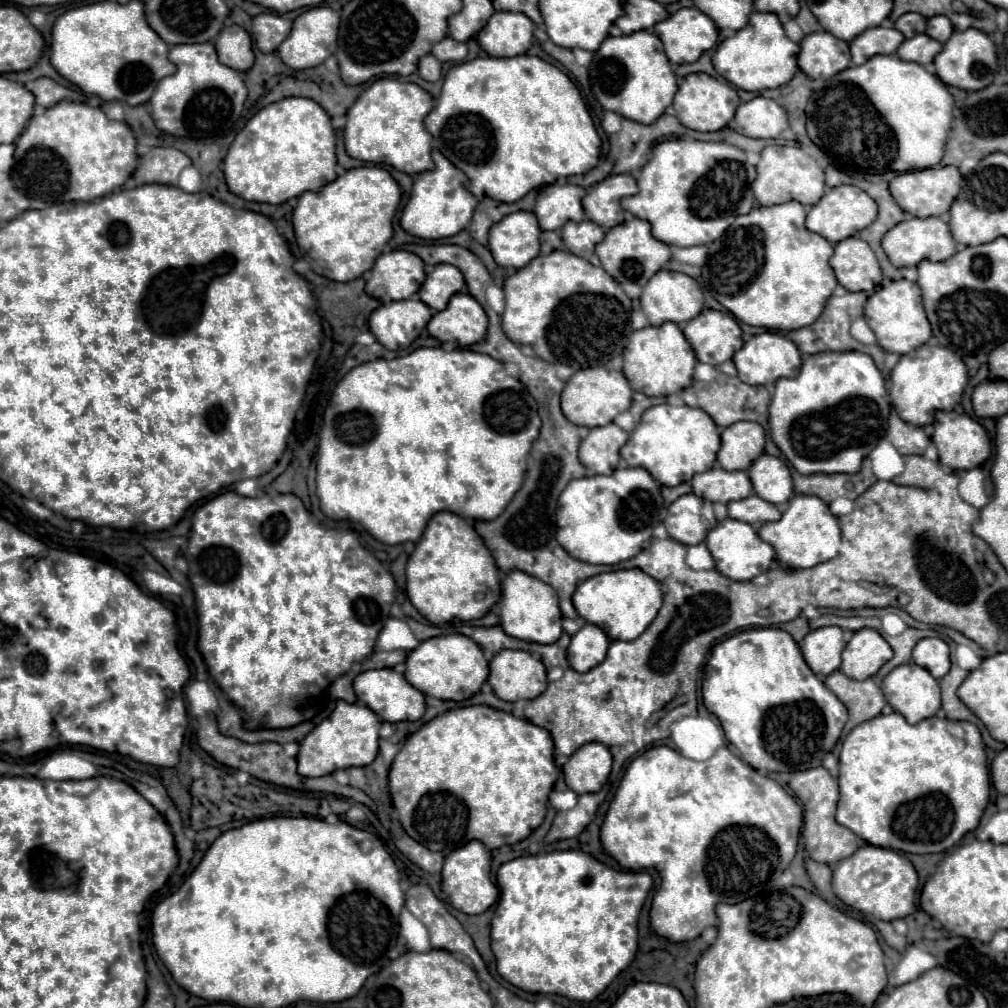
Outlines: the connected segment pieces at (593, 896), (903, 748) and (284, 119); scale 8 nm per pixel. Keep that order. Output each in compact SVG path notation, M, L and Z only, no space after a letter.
M552 851L552 853L538 853L538 855L524 855L518 859L512 859L508 863L504 863L498 873L496 873L496 883L500 891L500 896L496 904L496 911L491 922L491 949L496 955L496 963L498 963L498 973L510 981L514 987L524 989L528 993L554 993L554 995L564 995L568 999L574 1001L594 1001L600 993L604 993L604 989L618 977L620 971L624 971L636 951L638 951L638 917L642 911L642 905L648 897L648 891L654 885L654 879L650 873L646 871L616 871L604 863L600 863L598 859L594 859L590 853L584 851Z
M896 711L864 721L846 735L840 751L838 781L840 801L836 821L870 845L904 853L942 853L952 849L968 831L976 829L990 801L986 751L974 723L930 717L910 725Z
M286 97L260 109L236 135L224 157L228 189L256 203L280 205L336 179L336 133L328 113L312 99Z

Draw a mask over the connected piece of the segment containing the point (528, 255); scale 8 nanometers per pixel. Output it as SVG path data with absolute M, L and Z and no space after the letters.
M518 211L492 225L488 249L498 265L520 269L540 255L540 233L536 215Z

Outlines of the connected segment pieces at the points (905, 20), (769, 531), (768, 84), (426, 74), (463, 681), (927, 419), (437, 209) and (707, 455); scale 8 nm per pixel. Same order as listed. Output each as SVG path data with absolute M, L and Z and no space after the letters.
M904 13L898 21L896 21L896 29L910 39L912 35L920 35L926 29L926 19L920 13Z
M794 495L782 513L782 519L774 523L764 523L758 535L766 543L772 543L776 551L776 559L784 567L792 567L792 569L806 569L830 561L832 557L836 557L840 547L838 519L830 513L828 505L822 499L810 495Z
M752 11L748 25L720 43L720 47L712 57L712 63L718 75L722 75L738 89L764 91L764 89L782 87L794 77L794 73L798 71L796 67L798 53L800 45L786 37L776 15Z
M426 55L418 63L418 75L426 81L438 81L442 77L442 63L434 55Z
M442 635L422 641L406 659L406 679L424 695L444 701L466 701L476 695L488 679L488 661L482 649L466 635Z
M922 345L900 357L898 365L892 369L892 375L886 380L886 389L900 419L924 427L934 423L936 411L952 411L962 401L966 383L968 369L954 351L940 345Z
M434 151L432 159L436 167L418 175L412 187L412 195L400 217L402 229L420 239L444 239L460 233L468 227L472 211L478 203L476 197L466 189L468 179L464 179L464 173L460 169L452 167L452 163L448 163L440 151Z
M654 405L644 415L628 443L620 449L622 459L630 467L644 467L660 485L674 487L690 481L692 475L714 467L720 451L720 433L712 417L688 405Z

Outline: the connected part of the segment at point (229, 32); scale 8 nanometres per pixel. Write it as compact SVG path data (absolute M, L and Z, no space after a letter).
M228 25L220 31L220 35L214 41L214 47L218 51L220 63L226 67L232 67L234 71L248 71L254 65L254 51L252 51L252 39L250 35L238 27Z

